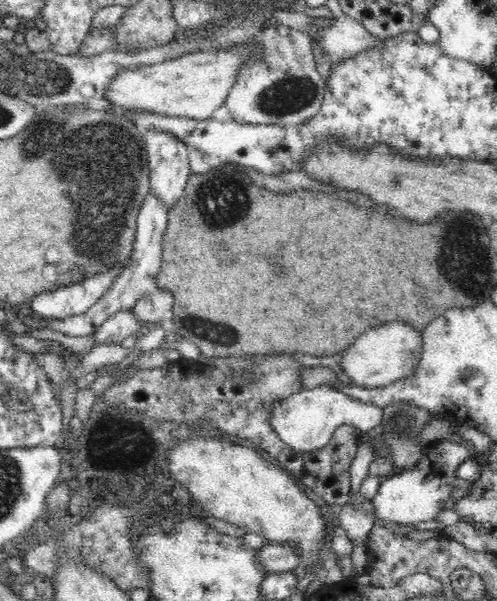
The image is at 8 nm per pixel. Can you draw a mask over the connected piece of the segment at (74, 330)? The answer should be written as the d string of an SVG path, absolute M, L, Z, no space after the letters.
M149 193L138 213L136 238L132 254L128 259L128 263L123 265L120 276L114 279L112 286L85 313L66 317L62 320L48 318L48 320L43 321L43 325L47 325L46 327L57 331L57 333L71 335L71 337L92 335L94 330L104 321L107 321L111 315L115 315L118 311L132 309L143 295L154 290L156 286L155 277L161 267L161 241L163 241L163 233L165 233L168 224L168 209L169 207L163 205L162 201L156 195Z

